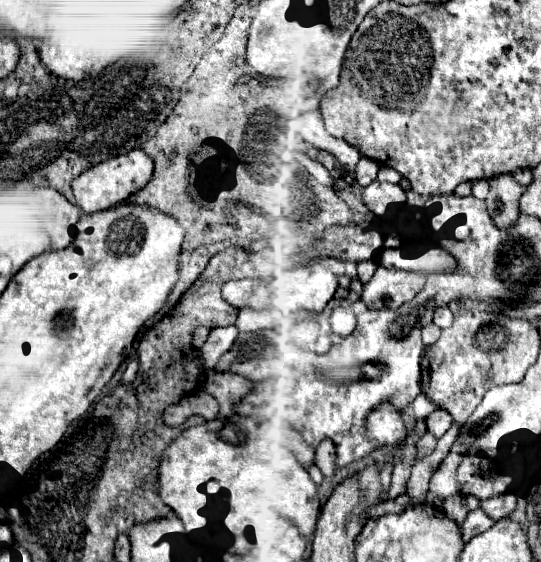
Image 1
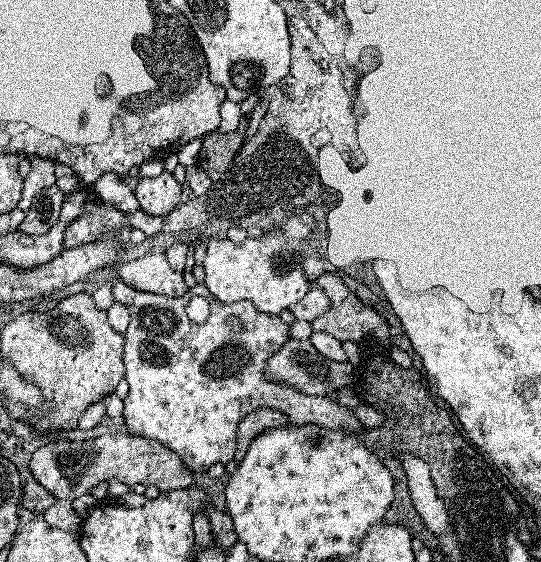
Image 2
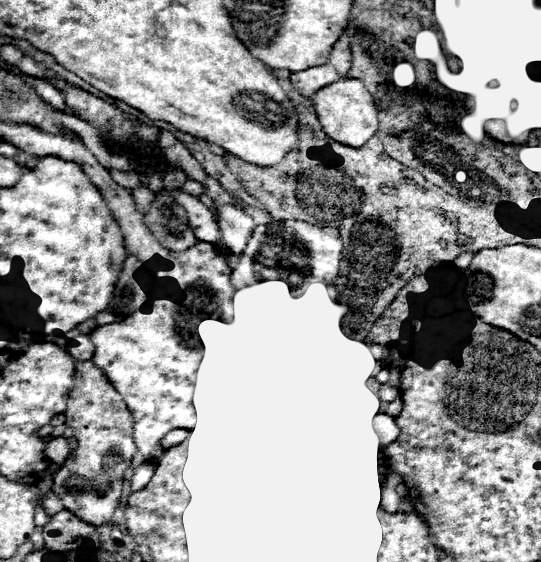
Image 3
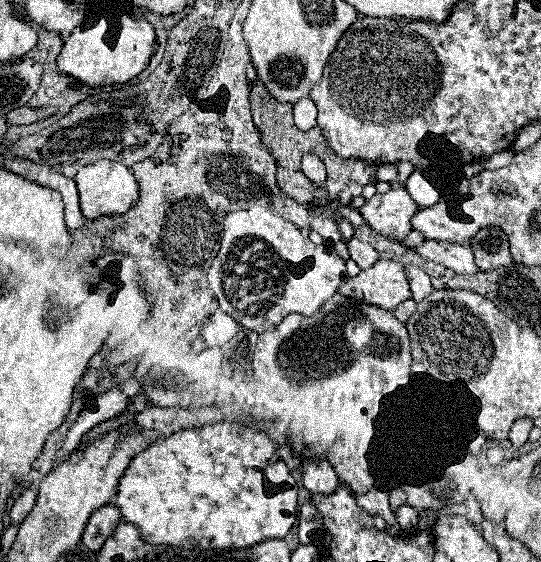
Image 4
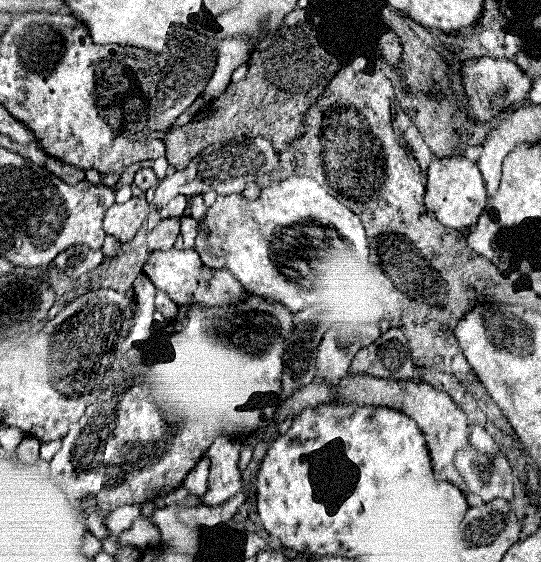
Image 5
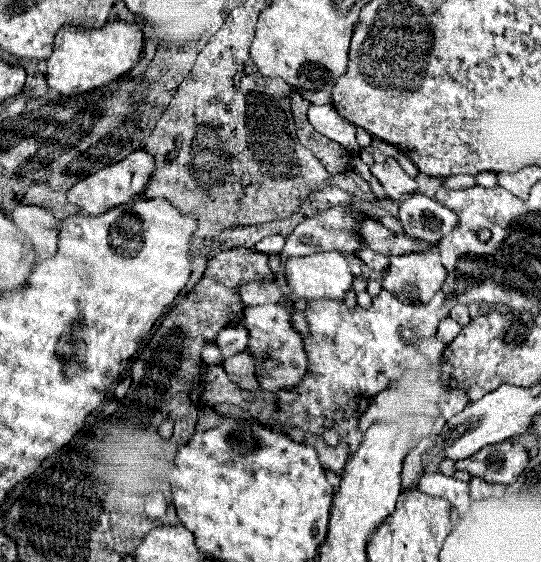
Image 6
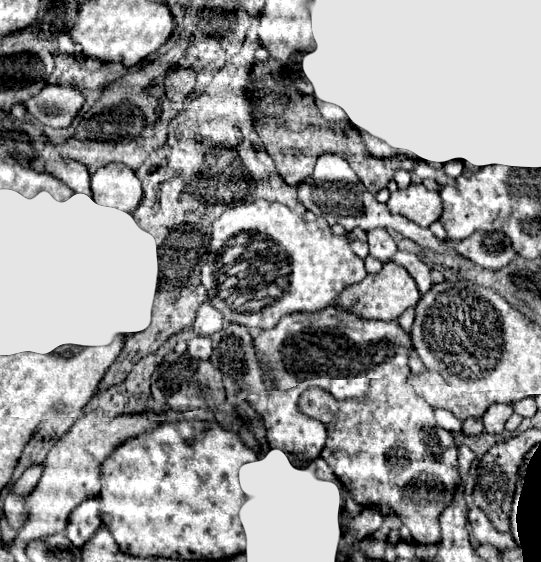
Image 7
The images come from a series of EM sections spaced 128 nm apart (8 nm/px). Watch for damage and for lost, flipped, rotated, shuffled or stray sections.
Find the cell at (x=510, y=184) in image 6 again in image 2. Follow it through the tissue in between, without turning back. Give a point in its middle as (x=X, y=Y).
(x=46, y=206)

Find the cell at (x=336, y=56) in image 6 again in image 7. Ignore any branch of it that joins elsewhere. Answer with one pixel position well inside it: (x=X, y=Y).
(x=304, y=25)

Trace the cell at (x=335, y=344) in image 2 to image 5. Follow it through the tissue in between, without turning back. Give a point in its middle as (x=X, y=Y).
(x=370, y=332)

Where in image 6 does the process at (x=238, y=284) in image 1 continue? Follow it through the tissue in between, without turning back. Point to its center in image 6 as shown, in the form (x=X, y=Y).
(x=257, y=294)

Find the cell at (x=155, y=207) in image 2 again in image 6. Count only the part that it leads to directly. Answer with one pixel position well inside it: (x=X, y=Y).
(x=390, y=176)

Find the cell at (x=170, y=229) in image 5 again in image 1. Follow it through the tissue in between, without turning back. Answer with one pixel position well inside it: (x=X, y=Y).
(x=442, y=317)

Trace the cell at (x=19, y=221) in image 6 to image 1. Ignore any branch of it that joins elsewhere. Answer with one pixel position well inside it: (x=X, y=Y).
(x=58, y=218)

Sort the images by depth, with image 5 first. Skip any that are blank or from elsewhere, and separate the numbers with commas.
5, 7, 4, 3, 2, 1, 6

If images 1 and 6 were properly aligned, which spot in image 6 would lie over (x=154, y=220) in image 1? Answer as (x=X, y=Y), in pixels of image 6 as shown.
(x=146, y=229)

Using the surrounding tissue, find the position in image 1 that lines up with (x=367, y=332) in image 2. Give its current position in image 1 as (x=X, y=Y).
(x=173, y=323)

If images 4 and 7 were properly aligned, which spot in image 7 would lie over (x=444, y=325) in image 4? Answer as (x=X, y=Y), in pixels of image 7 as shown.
(x=455, y=319)

